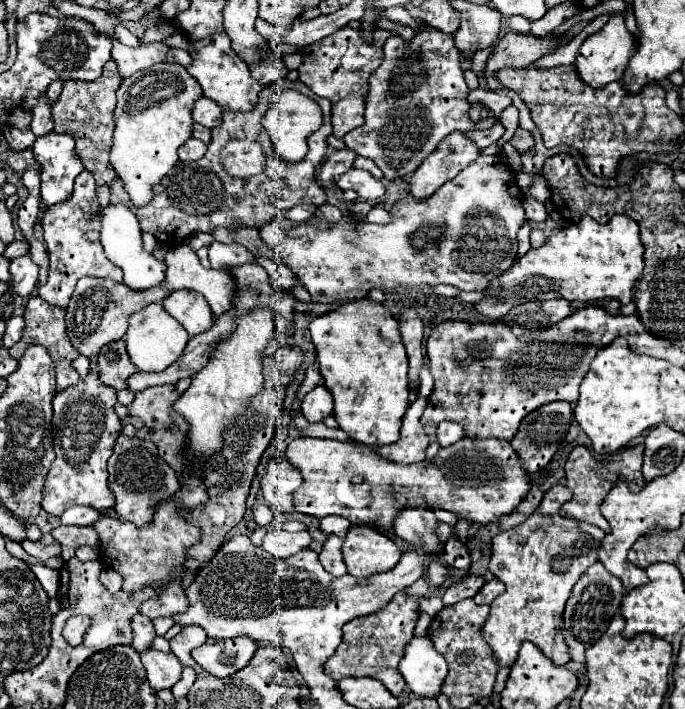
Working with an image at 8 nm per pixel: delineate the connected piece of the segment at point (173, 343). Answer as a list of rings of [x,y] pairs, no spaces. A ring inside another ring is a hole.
[[[149,304],[147,308],[135,312],[129,320],[129,330],[125,334],[125,344],[131,362],[137,366],[137,370],[165,370],[171,366],[185,350],[187,346],[187,330],[181,328],[181,324],[165,312],[161,304]]]

